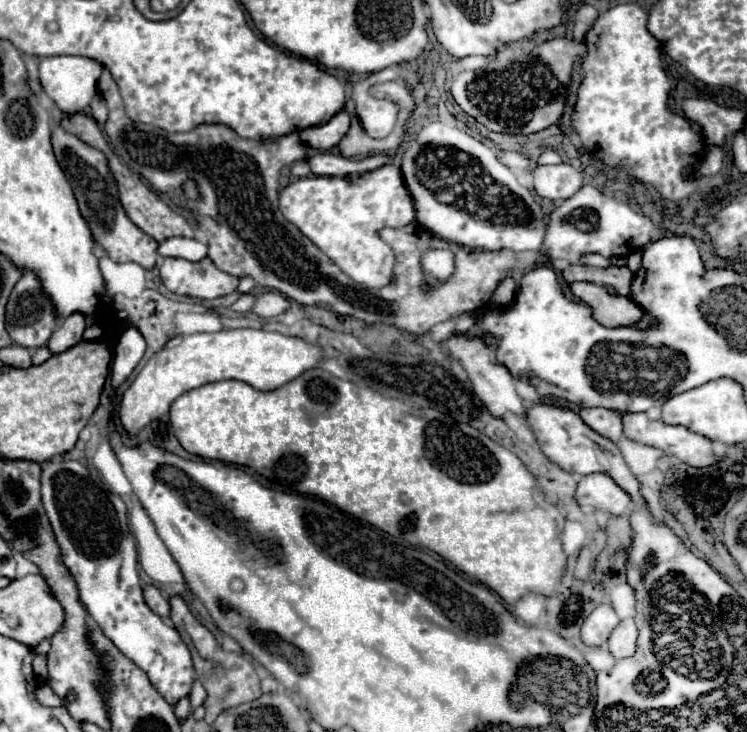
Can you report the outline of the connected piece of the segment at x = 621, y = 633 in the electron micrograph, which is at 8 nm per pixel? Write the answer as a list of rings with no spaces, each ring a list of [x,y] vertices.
[[[624,618],[618,628],[612,632],[608,640],[608,648],[616,660],[628,658],[636,652],[636,640],[638,640],[638,628],[634,618]]]

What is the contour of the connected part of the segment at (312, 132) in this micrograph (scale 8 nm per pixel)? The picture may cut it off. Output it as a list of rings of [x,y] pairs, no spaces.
[[[338,112],[324,124],[304,128],[300,132],[300,138],[310,148],[328,150],[328,144],[340,144],[340,140],[348,132],[348,128],[350,128],[350,116],[346,116],[346,112]]]

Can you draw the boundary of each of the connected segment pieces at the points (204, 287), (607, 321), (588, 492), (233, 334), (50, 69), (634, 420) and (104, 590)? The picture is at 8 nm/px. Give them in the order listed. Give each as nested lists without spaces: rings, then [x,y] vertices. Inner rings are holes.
[[[206,256],[200,262],[188,262],[182,258],[164,258],[160,266],[164,286],[176,294],[188,294],[204,300],[232,294],[238,288],[238,276],[232,276]]]
[[[572,282],[570,290],[576,298],[592,306],[594,316],[604,326],[632,326],[636,324],[644,310],[638,308],[630,298],[608,294],[606,288],[586,282]]]
[[[586,474],[578,482],[580,506],[594,506],[610,514],[626,514],[632,508],[632,498],[608,474]]]
[[[220,330],[216,334],[190,334],[182,342],[164,346],[140,370],[120,400],[120,424],[128,436],[136,436],[146,424],[168,412],[170,404],[184,392],[218,380],[242,380],[256,390],[276,390],[320,364],[322,350],[302,338],[290,338],[268,330]]]
[[[50,56],[42,58],[42,64],[38,66],[40,70],[40,82],[44,92],[56,102],[56,106],[64,114],[74,114],[82,112],[90,104],[90,100],[96,96],[96,82],[102,74],[102,66],[86,56]]]
[[[624,412],[622,414],[622,428],[624,428],[624,436],[626,438],[630,438],[634,442],[648,444],[648,446],[656,446],[656,448],[660,448],[660,450],[664,450],[668,454],[678,456],[680,460],[684,460],[690,466],[702,468],[702,466],[714,464],[718,460],[714,456],[710,440],[706,440],[704,436],[698,436],[696,432],[690,432],[684,426],[670,426],[670,424],[664,424],[662,420],[650,420],[646,416],[646,412]]]
[[[56,456],[50,462],[42,464],[40,482],[42,482],[44,512],[54,528],[60,548],[62,548],[64,564],[70,568],[70,572],[76,580],[82,604],[88,608],[88,614],[106,632],[106,636],[116,644],[116,648],[126,658],[130,658],[134,664],[138,664],[138,668],[142,668],[148,674],[154,688],[158,688],[158,692],[166,698],[166,702],[174,706],[180,698],[190,694],[192,680],[194,680],[194,668],[192,668],[190,652],[188,652],[186,644],[182,642],[182,638],[178,636],[176,628],[168,626],[166,622],[162,622],[162,618],[158,614],[148,610],[148,604],[144,602],[142,588],[138,586],[136,576],[134,576],[136,584],[134,582],[128,584],[128,592],[120,590],[122,566],[124,564],[136,566],[136,540],[128,530],[128,516],[126,516],[128,510],[126,510],[124,500],[110,494],[110,490],[106,488],[104,482],[100,482],[100,478],[90,478],[90,470],[84,464],[80,464],[76,460],[64,460],[62,456]]]

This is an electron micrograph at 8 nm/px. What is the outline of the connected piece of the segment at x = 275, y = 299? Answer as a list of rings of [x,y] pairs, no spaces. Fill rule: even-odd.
[[[264,292],[256,298],[256,304],[252,308],[254,314],[262,316],[262,318],[270,318],[270,316],[278,316],[282,312],[290,310],[290,300],[278,292]]]

